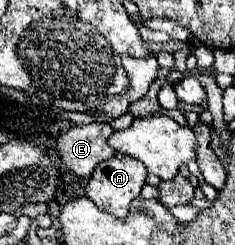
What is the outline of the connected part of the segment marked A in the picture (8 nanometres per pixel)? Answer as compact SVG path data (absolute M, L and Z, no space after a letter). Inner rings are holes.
M116 154L104 162L100 162L98 170L92 172L88 184L86 184L86 196L104 212L116 216L118 220L124 220L130 212L130 202L140 196L142 186L146 184L146 166L136 160L122 154Z

